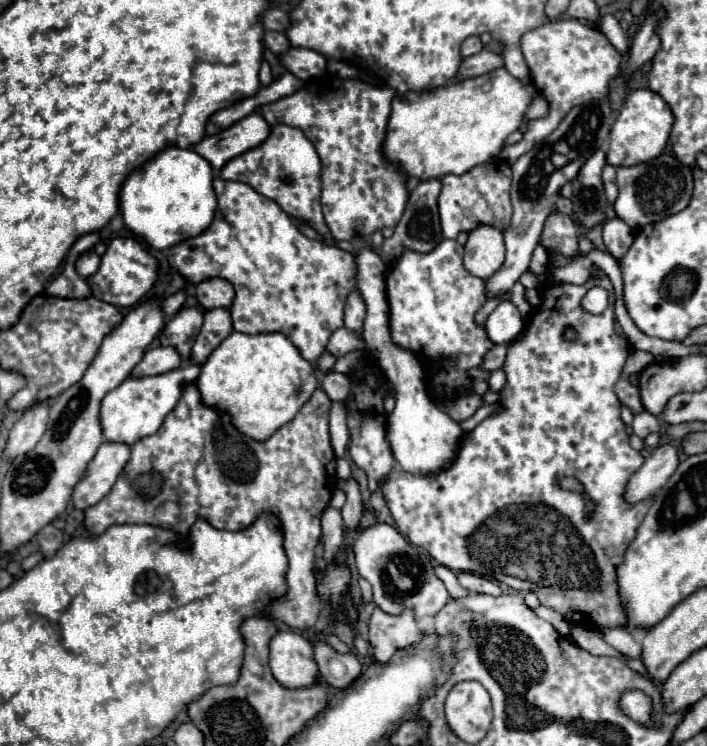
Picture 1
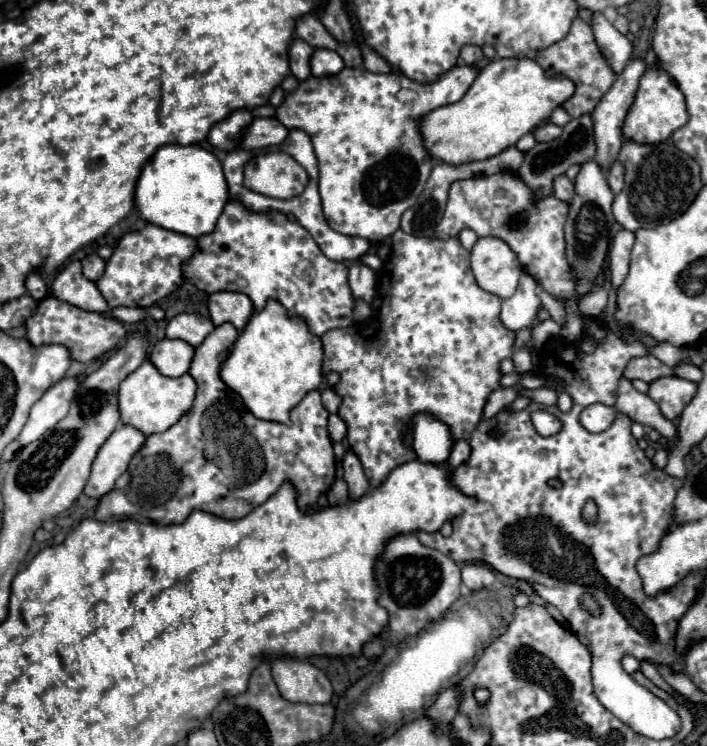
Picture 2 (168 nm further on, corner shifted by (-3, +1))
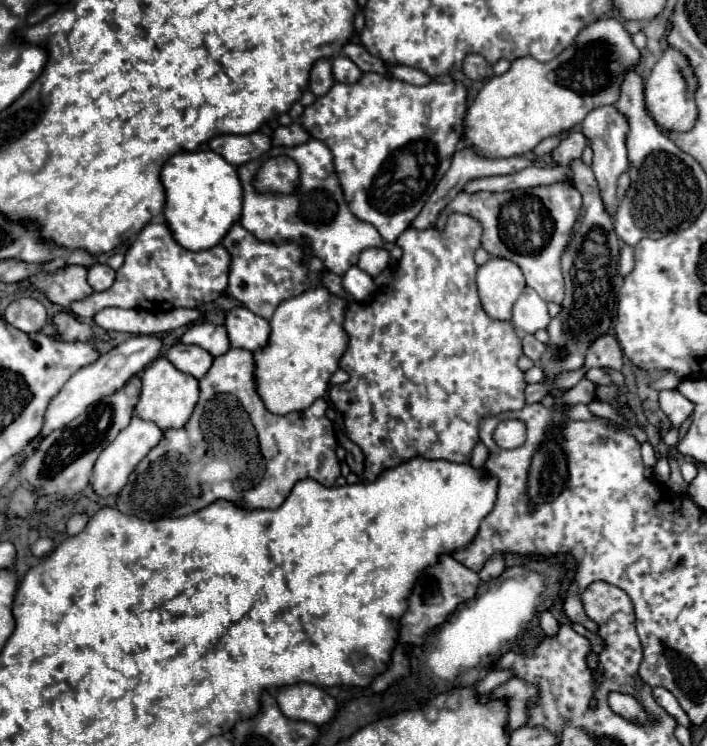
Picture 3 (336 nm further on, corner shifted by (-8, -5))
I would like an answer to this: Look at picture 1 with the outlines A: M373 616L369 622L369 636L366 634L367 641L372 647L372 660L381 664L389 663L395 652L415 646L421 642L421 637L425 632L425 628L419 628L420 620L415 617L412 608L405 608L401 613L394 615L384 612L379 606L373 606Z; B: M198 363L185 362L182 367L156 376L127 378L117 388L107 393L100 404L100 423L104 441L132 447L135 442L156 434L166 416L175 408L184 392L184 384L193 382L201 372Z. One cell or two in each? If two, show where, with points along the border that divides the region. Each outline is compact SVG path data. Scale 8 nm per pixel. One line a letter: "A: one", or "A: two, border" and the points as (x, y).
A: one
B: one

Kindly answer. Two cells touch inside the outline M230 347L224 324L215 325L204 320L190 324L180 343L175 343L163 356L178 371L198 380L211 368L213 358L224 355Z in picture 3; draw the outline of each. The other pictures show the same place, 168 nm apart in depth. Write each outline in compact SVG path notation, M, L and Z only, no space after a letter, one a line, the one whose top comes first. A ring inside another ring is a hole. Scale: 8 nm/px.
M206 320L190 324L180 342L187 345L198 345L213 357L224 355L231 347L224 324L215 325Z
M181 342L175 343L167 352L163 353L163 356L178 371L192 375L197 380L205 376L205 373L213 364L214 358L213 355L210 355L208 351L198 347L198 345L187 345Z

